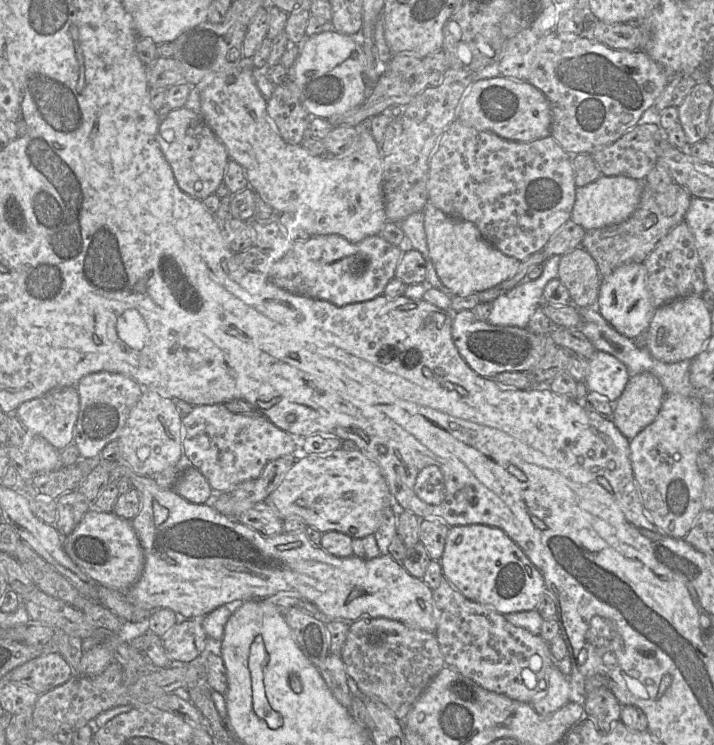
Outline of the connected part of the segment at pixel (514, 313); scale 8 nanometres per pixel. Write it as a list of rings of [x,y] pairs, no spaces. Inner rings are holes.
[[[561,255],[549,256],[537,279],[523,280],[494,299],[486,321],[492,325],[527,327],[534,311],[543,302],[546,284],[558,277],[560,257]]]

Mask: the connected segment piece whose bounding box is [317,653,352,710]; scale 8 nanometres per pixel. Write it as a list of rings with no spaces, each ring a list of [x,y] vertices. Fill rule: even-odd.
[[[330,653],[317,669],[334,698],[350,710],[352,695],[347,685],[348,675],[341,657]]]

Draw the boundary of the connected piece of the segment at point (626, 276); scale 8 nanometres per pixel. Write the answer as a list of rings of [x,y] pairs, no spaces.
[[[644,262],[621,265],[609,276],[603,278],[596,307],[613,328],[630,339],[635,339],[647,330],[655,309],[647,289],[647,271]]]

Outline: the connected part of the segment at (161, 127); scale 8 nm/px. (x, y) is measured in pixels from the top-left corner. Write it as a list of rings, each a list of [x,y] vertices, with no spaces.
[[[185,107],[171,110],[158,124],[157,144],[171,168],[176,183],[187,195],[203,201],[215,194],[224,182],[230,157],[202,115]]]

